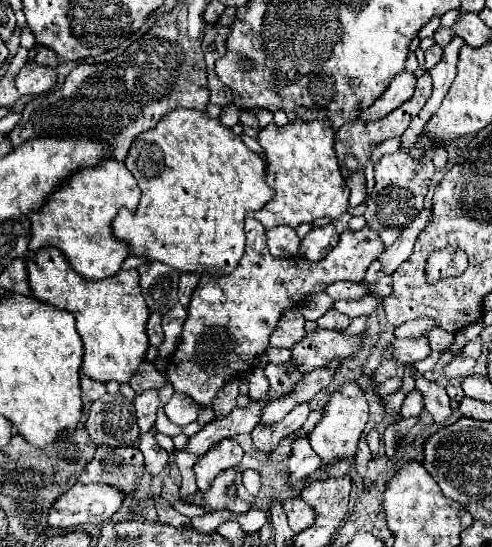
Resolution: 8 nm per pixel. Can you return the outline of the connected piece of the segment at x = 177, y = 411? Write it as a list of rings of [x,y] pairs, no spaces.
[[[176,392],[170,398],[170,402],[164,406],[164,412],[170,422],[174,422],[178,426],[186,426],[190,422],[196,422],[198,404],[194,400],[190,400],[190,396],[182,396]]]

